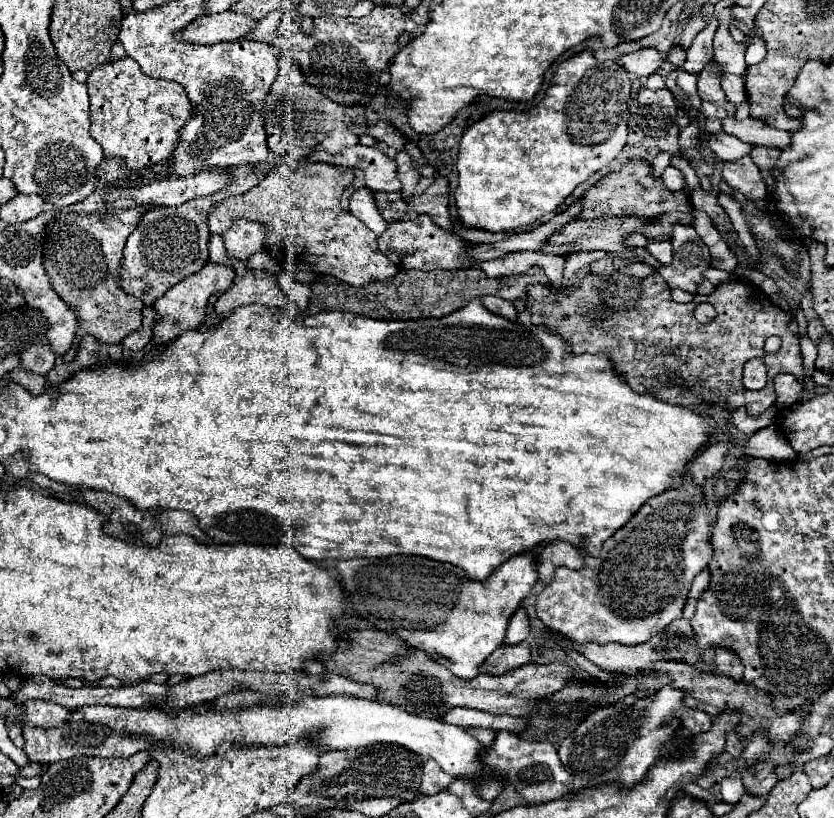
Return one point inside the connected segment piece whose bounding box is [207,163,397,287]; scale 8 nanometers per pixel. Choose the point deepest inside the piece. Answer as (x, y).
(299, 206)

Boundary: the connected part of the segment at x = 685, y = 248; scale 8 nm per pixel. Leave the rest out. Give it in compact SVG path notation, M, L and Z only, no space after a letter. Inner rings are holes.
M677 223L671 235L673 243L673 263L661 267L659 273L667 285L679 287L683 291L697 291L697 285L703 281L703 271L709 269L709 249L695 233L691 225Z

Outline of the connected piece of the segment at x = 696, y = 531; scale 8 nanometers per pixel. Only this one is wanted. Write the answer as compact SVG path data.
M685 477L679 489L671 489L649 499L625 527L621 527L603 543L599 557L583 555L587 563L585 569L571 571L567 567L559 567L555 571L553 583L537 595L535 615L547 627L559 629L563 635L569 639L573 637L577 643L645 643L655 633L665 629L673 619L681 617L693 577L703 571L713 557L709 529L711 521L707 515L705 495L697 489L691 477Z

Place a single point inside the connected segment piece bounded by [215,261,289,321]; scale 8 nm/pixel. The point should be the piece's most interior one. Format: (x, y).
(249, 287)

